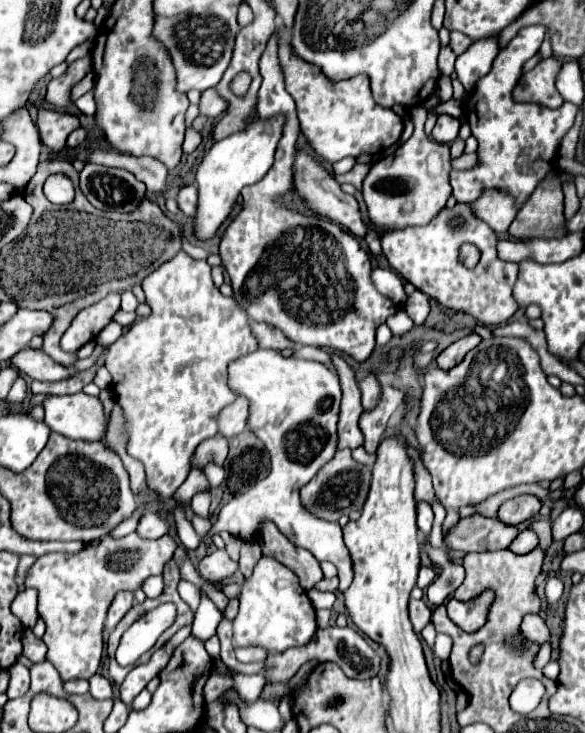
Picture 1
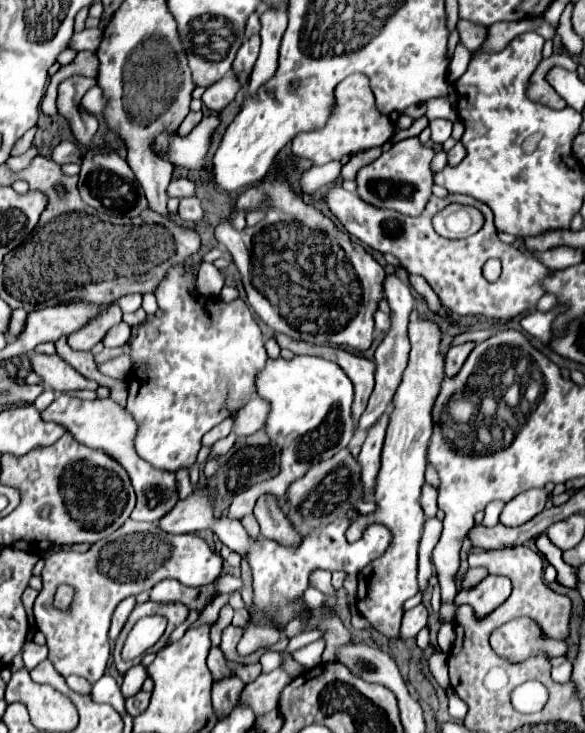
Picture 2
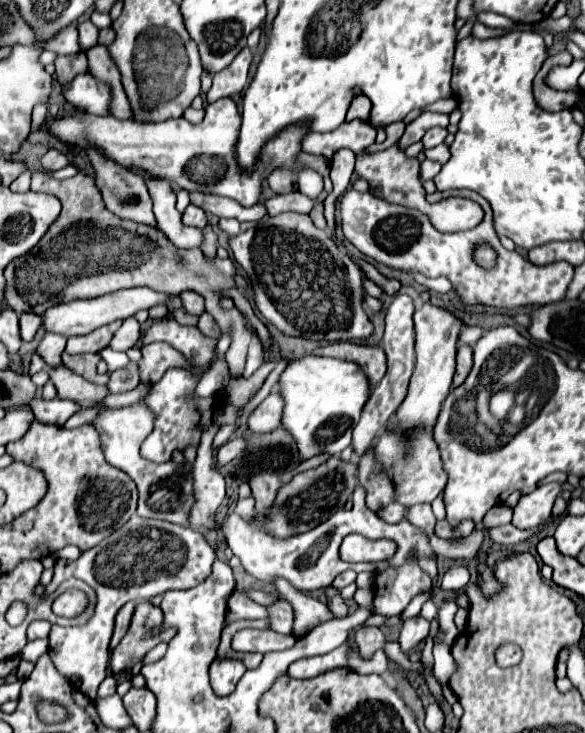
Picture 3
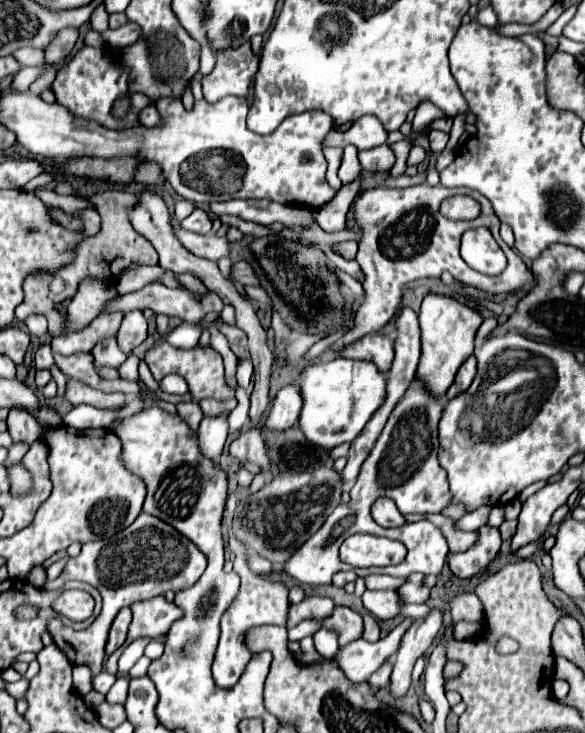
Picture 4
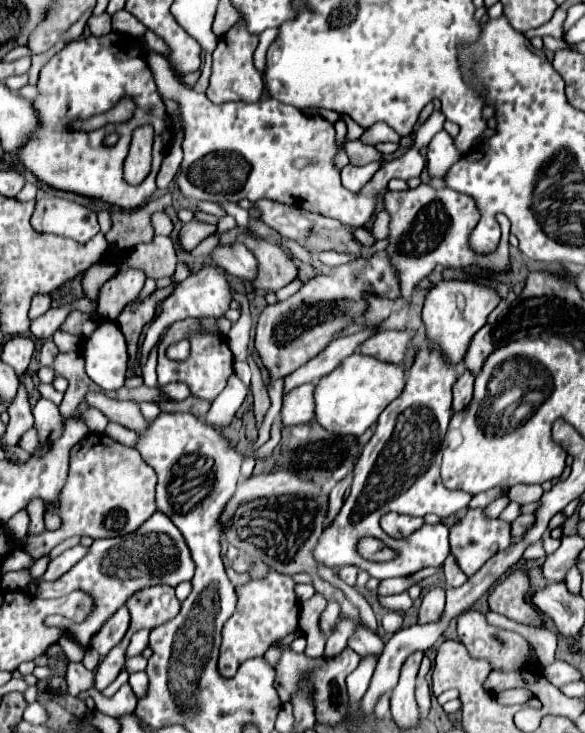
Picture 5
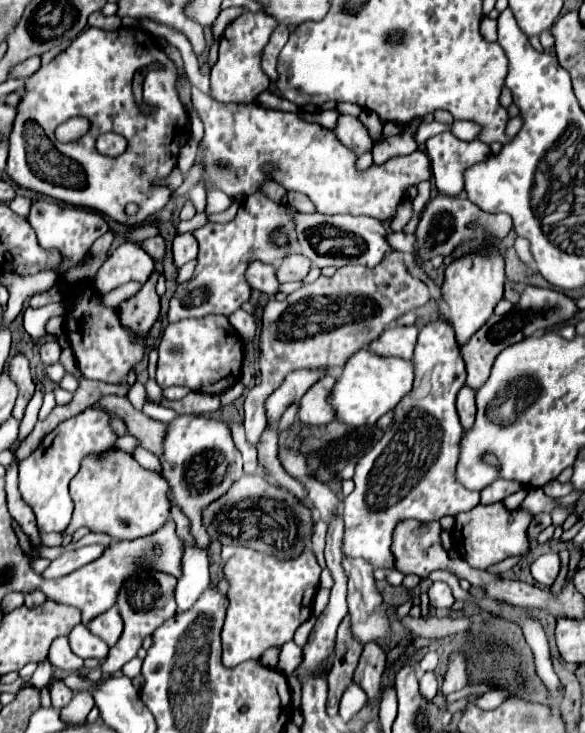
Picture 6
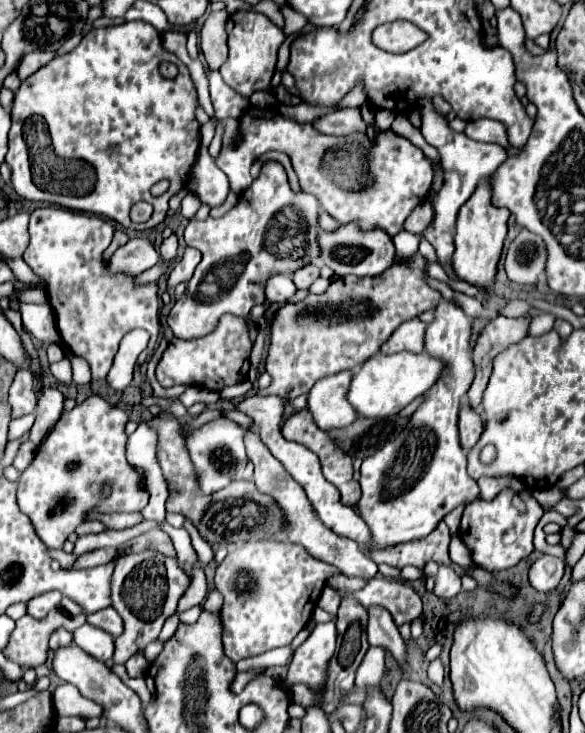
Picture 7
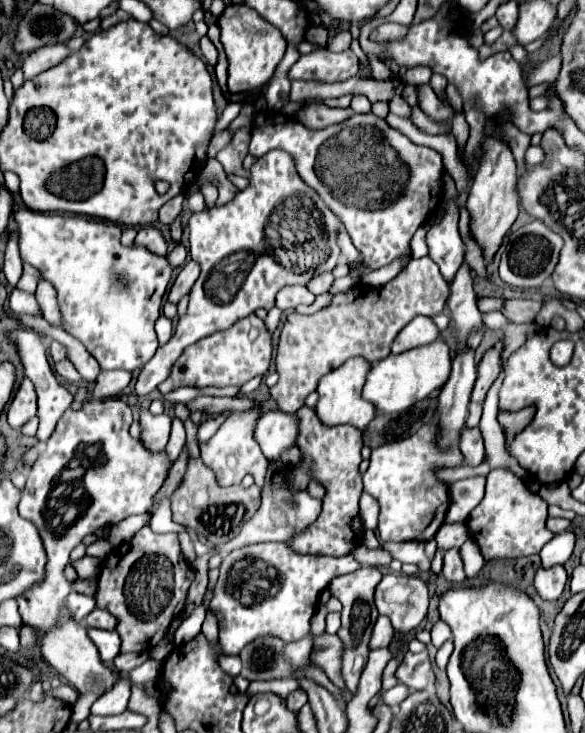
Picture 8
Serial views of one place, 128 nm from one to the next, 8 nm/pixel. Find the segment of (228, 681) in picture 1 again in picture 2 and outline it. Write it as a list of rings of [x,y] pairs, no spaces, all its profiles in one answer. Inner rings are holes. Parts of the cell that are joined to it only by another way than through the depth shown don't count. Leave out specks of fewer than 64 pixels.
[[[212,648],[210,656],[208,656],[208,668],[210,668],[214,680],[218,680],[218,678],[226,678],[226,676],[236,673],[239,667],[232,670],[232,662],[224,658],[222,650],[220,648]],[[256,663],[252,665],[246,665],[244,667],[244,672],[241,671],[239,674],[239,678],[245,684],[254,681],[261,674],[261,664]]]

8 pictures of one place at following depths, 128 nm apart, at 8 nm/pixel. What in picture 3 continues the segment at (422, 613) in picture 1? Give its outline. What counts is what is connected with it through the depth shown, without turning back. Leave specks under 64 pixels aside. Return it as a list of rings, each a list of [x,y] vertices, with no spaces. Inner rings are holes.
[[[416,616],[416,618],[404,622],[404,626],[400,628],[398,642],[400,642],[402,652],[408,654],[408,652],[416,650],[424,642],[424,638],[428,638],[428,636],[430,636],[430,622]]]

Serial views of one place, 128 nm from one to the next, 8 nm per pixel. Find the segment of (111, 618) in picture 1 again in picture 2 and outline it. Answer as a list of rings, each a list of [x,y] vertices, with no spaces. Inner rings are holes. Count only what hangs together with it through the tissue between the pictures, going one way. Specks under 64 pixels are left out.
[[[132,596],[132,598],[126,598],[126,600],[122,600],[122,602],[116,606],[116,610],[114,610],[114,616],[112,616],[110,634],[108,634],[112,642],[118,638],[120,630],[124,628],[126,620],[128,620],[128,616],[130,616],[130,612],[134,610],[134,606],[136,606],[136,598],[134,598],[134,596]]]

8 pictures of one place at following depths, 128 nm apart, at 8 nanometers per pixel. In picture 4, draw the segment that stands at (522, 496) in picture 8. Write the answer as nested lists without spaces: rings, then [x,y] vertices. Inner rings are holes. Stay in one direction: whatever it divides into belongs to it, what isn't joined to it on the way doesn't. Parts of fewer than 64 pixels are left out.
[[[482,526],[478,530],[478,540],[466,552],[450,552],[448,566],[458,578],[472,578],[482,568],[486,568],[500,552],[502,536],[494,526]]]

